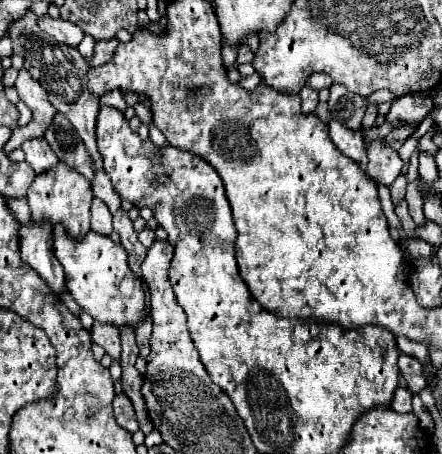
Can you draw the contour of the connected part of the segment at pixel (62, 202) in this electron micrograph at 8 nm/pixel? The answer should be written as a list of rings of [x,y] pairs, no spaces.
[[[60,161],[54,169],[36,175],[26,195],[30,203],[30,211],[36,219],[48,221],[52,225],[62,223],[72,237],[84,237],[90,231],[90,201],[92,201],[92,185],[80,175],[76,169],[70,169],[64,161]]]

